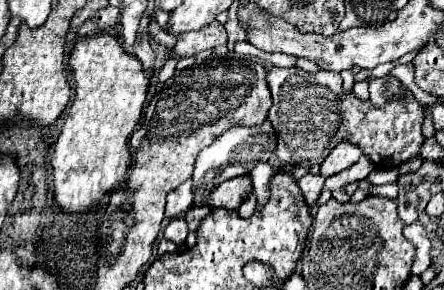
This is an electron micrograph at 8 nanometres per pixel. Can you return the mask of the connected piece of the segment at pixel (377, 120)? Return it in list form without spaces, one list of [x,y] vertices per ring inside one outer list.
[[[273,66],[267,72],[267,82],[273,94],[273,106],[267,120],[277,134],[275,154],[285,166],[311,168],[313,164],[321,164],[329,150],[343,138],[361,146],[363,154],[367,154],[377,168],[399,166],[419,154],[419,146],[423,144],[423,106],[409,90],[403,102],[393,100],[385,108],[373,108],[369,102],[361,102],[353,92],[345,94],[341,76],[329,70],[313,74],[297,66]]]

